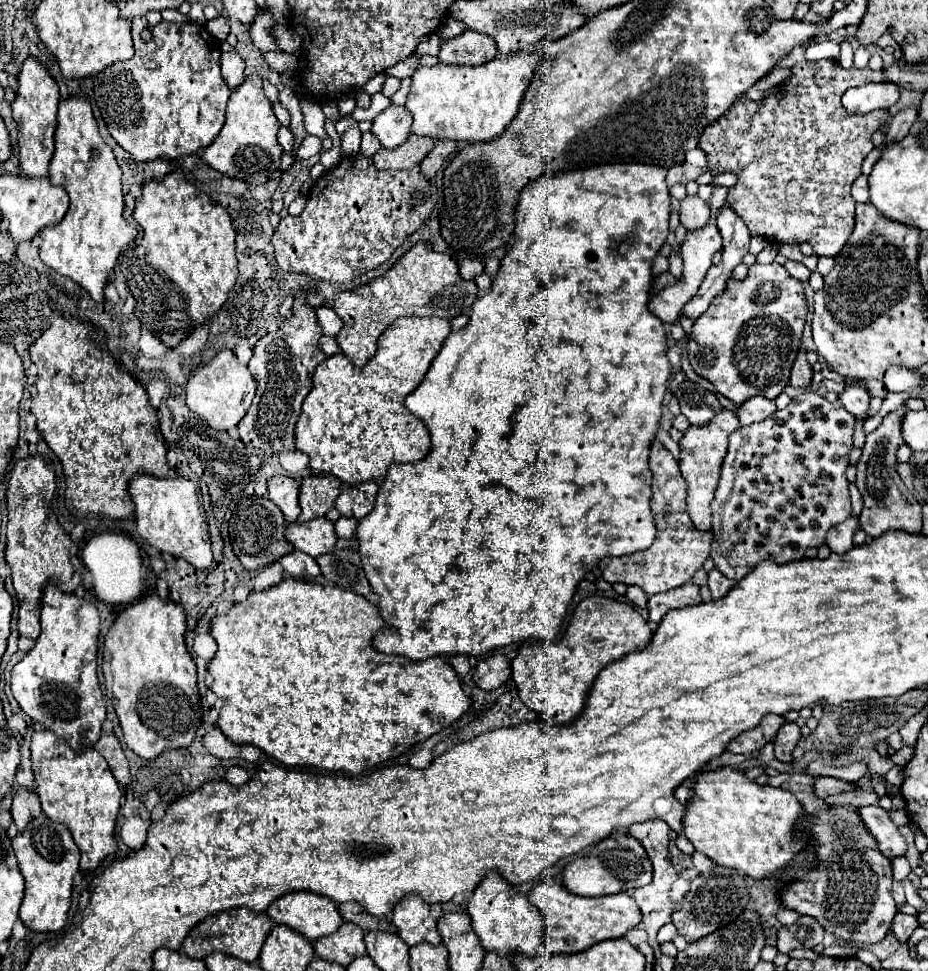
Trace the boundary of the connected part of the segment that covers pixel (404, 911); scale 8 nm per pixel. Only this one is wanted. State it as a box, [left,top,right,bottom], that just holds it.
[391,895,441,947]

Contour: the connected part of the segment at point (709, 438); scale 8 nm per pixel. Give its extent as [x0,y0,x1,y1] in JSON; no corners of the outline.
[679,409,739,531]

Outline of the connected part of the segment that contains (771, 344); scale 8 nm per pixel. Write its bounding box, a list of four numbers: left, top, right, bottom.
[687,263,807,405]

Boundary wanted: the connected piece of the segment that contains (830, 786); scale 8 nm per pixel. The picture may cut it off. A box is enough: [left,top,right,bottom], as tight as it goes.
[813,777,853,799]

